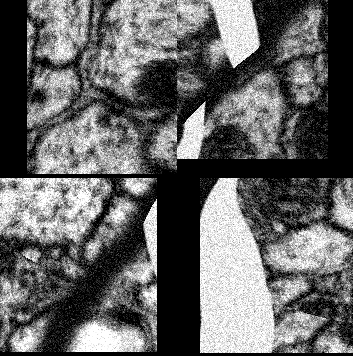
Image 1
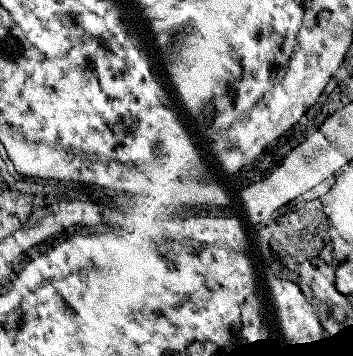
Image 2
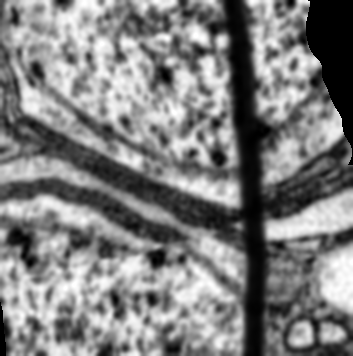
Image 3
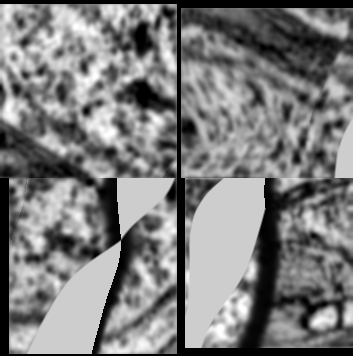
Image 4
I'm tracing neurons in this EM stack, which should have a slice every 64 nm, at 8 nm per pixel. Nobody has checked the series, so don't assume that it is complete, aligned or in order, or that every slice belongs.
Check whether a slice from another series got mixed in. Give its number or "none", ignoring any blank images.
1

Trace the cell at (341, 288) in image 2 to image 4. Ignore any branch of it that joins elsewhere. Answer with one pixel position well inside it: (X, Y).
(327, 316)

